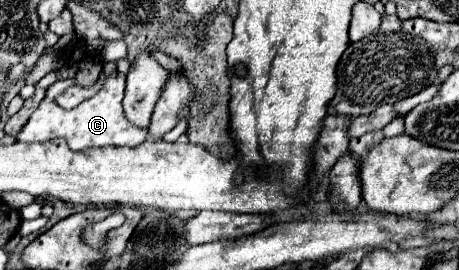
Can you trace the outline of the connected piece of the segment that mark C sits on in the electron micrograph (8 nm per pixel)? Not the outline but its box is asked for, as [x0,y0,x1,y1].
[16,72,148,150]

